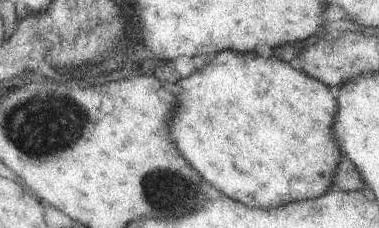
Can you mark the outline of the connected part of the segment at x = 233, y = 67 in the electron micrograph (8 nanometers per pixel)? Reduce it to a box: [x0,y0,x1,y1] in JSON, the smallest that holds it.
[170,50,341,207]

